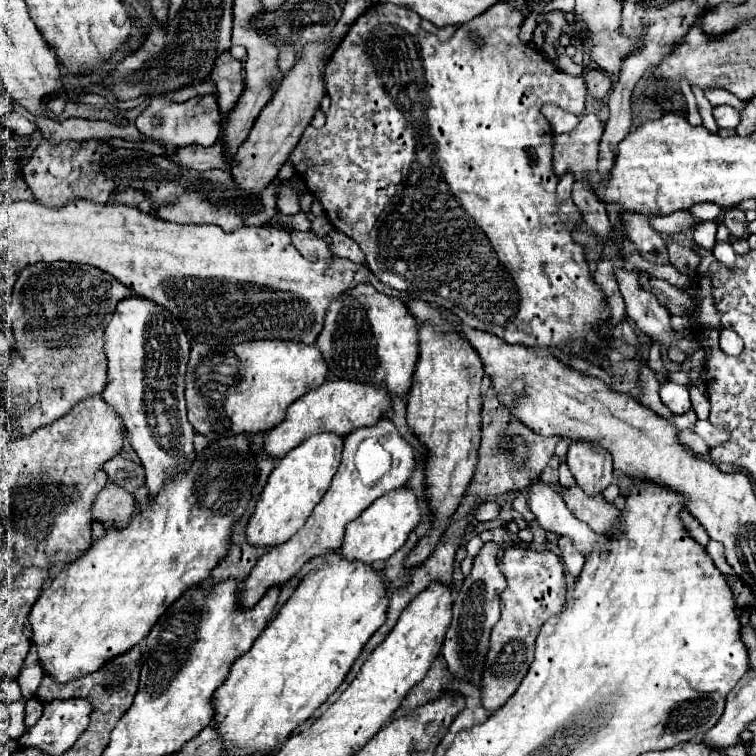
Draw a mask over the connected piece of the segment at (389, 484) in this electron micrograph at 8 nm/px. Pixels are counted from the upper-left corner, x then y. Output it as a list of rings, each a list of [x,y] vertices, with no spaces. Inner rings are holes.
[[[385,418],[379,420],[373,428],[357,428],[345,438],[345,448],[343,448],[343,458],[337,474],[333,476],[333,482],[321,502],[313,508],[313,514],[307,518],[305,526],[291,536],[291,540],[269,548],[267,554],[263,554],[247,580],[243,582],[243,592],[241,592],[241,604],[251,608],[259,602],[259,598],[277,584],[285,584],[295,572],[303,568],[303,564],[319,554],[325,554],[327,550],[337,550],[343,542],[345,526],[359,518],[359,514],[369,508],[379,496],[387,494],[389,490],[401,488],[407,484],[407,480],[413,474],[415,468],[415,454],[413,446],[401,438],[397,432],[395,424]],[[381,448],[385,454],[381,454]]]

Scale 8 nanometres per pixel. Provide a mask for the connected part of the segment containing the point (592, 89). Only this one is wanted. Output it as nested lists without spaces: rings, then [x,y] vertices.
[[[599,68],[587,70],[587,72],[583,72],[583,78],[587,84],[589,96],[593,96],[593,98],[603,98],[611,90],[611,78],[605,70],[599,70]]]

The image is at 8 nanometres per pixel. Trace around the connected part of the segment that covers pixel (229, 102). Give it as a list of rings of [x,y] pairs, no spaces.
[[[225,52],[223,58],[219,58],[219,64],[215,64],[215,72],[211,72],[211,80],[217,86],[217,98],[221,116],[227,116],[243,94],[245,82],[243,82],[243,68],[241,62],[235,60],[229,52]]]

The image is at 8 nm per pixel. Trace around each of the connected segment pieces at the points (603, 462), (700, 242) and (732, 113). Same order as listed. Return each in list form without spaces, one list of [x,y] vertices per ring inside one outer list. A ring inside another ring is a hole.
[[[571,440],[567,466],[589,496],[603,492],[615,480],[609,450],[587,440]]]
[[[711,220],[699,225],[693,234],[698,246],[712,250],[716,243],[717,220]]]
[[[715,106],[713,116],[719,128],[735,128],[741,122],[741,114],[731,106]]]

